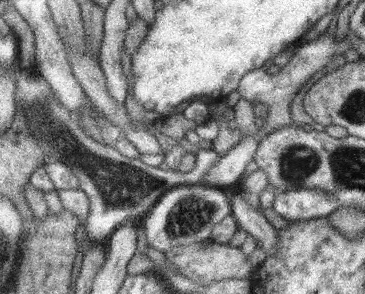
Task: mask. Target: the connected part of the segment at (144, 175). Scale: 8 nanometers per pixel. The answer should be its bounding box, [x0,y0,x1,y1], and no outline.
[16,67,220,242]

